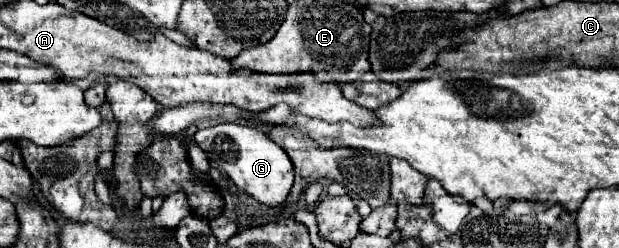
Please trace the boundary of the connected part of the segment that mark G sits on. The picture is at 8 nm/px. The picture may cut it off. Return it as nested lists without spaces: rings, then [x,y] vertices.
[[[220,123],[214,127],[198,129],[194,135],[194,143],[206,153],[210,165],[224,171],[236,183],[236,187],[240,187],[260,203],[274,207],[286,201],[294,183],[292,161],[288,159],[286,151],[256,125]]]

